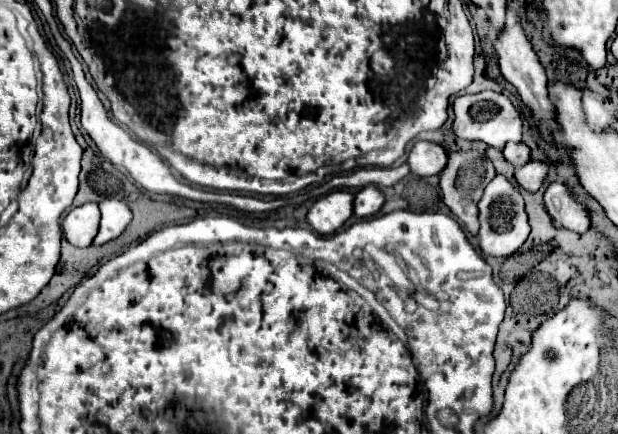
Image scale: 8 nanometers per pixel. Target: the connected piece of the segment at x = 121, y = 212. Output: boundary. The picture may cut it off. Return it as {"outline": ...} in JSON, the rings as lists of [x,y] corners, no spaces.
{"outline":[[[108,197],[98,207],[102,213],[102,219],[100,219],[100,231],[94,237],[92,245],[104,245],[104,243],[116,239],[126,229],[126,225],[132,221],[132,213],[130,213],[128,205],[120,199]]]}

